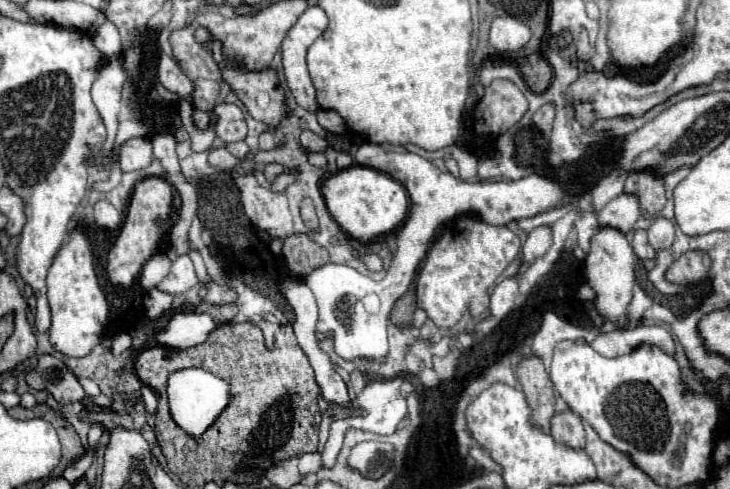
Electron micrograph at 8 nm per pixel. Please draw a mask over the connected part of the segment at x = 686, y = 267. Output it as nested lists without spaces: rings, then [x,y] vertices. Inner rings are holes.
[[[684,252],[676,258],[676,264],[668,268],[666,280],[672,284],[704,284],[704,276],[708,276],[708,268],[712,260],[708,260],[708,252]]]

